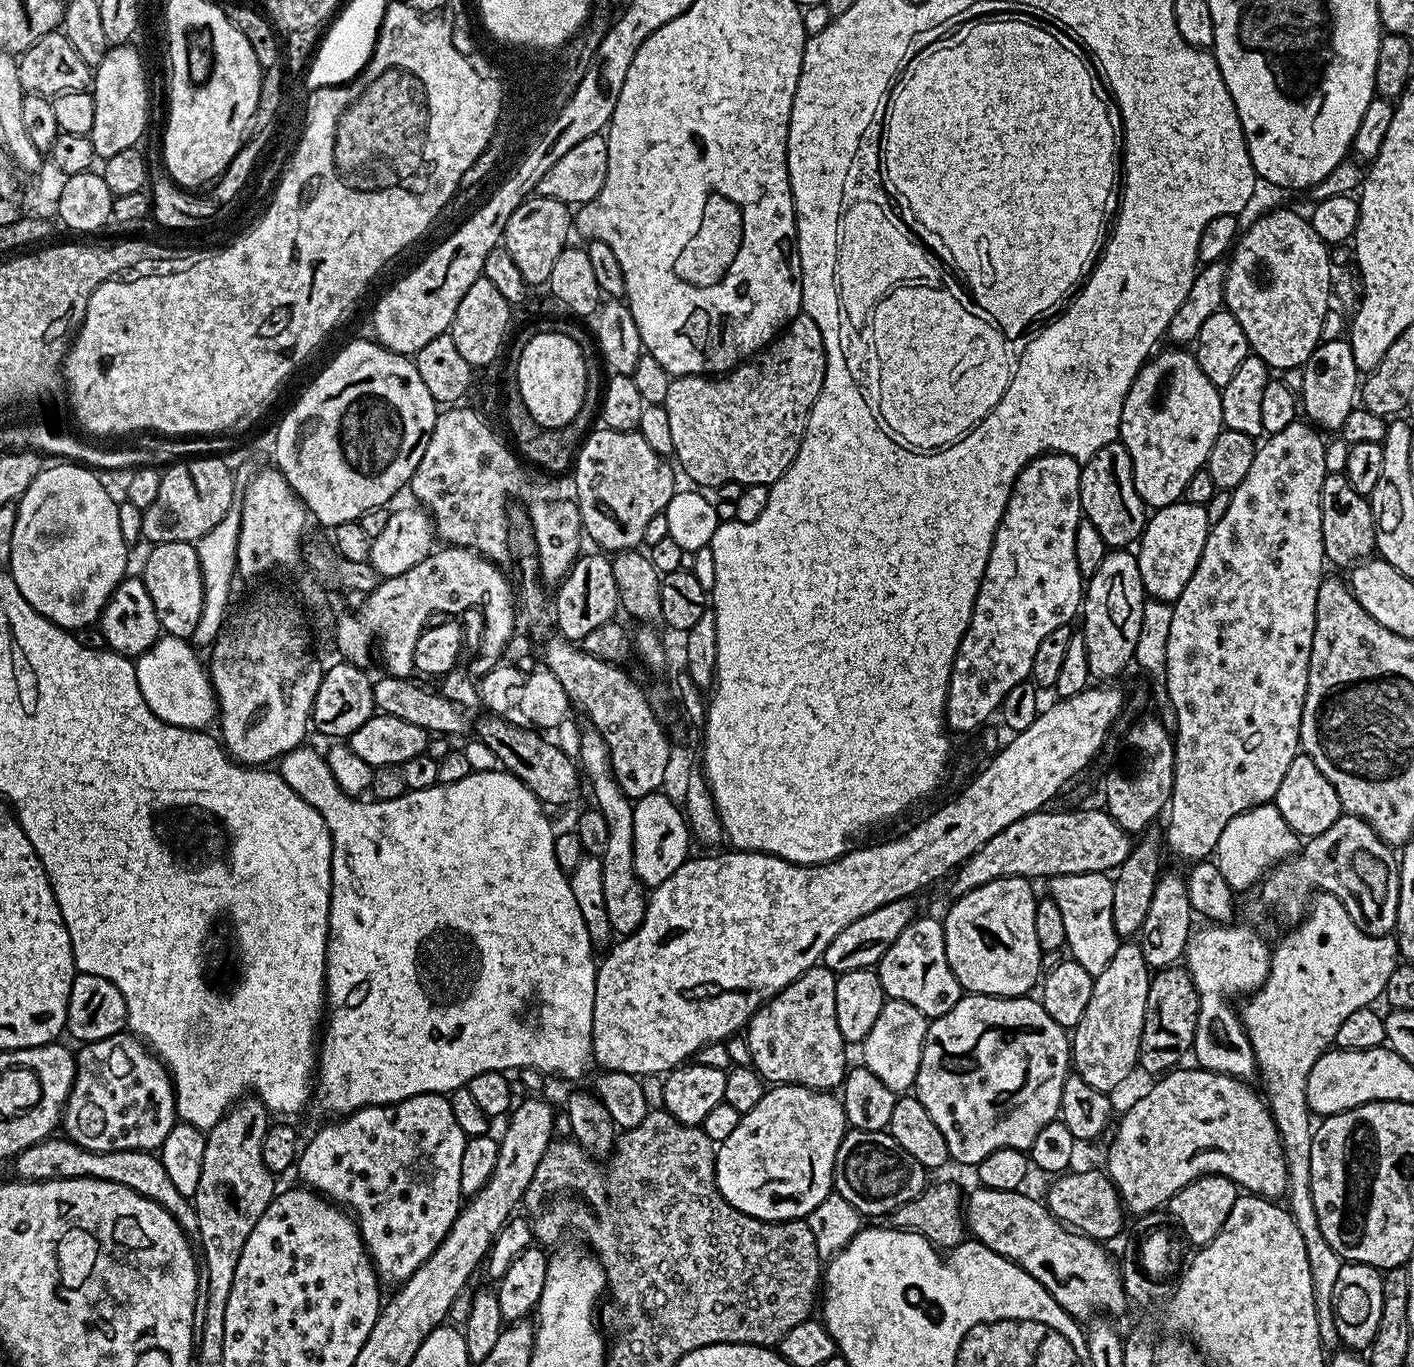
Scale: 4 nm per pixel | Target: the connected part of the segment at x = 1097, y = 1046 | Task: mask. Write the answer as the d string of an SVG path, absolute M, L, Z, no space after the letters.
M1123 941L1102 974L1093 977L1089 1005L1070 1038L1070 1060L1088 1086L1110 1094L1139 1063L1151 969L1137 941Z

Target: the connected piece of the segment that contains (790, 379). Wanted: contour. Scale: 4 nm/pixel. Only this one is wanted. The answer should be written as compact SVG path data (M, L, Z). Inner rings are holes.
M801 314L789 320L767 348L731 372L719 378L673 378L663 406L670 418L679 471L704 490L714 490L722 482L771 486L798 454L808 415L822 390L827 361L818 322Z

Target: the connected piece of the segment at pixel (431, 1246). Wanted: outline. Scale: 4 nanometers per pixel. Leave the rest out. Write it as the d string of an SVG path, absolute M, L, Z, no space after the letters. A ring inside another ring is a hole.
M439 1092L422 1094L414 1098L406 1098L397 1104L379 1104L369 1108L359 1108L357 1112L349 1112L343 1118L336 1118L325 1128L320 1128L312 1137L307 1137L306 1143L301 1147L299 1157L294 1165L295 1175L300 1175L299 1183L303 1187L320 1193L321 1196L329 1199L334 1204L343 1206L360 1227L360 1236L364 1239L364 1247L368 1249L368 1255L372 1257L372 1263L376 1265L376 1274L381 1281L392 1283L392 1286L399 1286L434 1254L434 1250L446 1238L448 1231L452 1229L452 1224L456 1220L462 1207L462 1193L460 1190L460 1179L462 1178L462 1150L466 1143L466 1137L462 1126L458 1126L458 1121L454 1118L454 1110L450 1110L450 1099L447 1095Z

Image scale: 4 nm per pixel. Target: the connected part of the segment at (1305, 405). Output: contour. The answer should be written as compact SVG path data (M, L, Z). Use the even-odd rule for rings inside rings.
M1347 340L1321 341L1302 366L1304 386L1300 393L1300 404L1305 417L1323 431L1338 432L1346 422L1350 410L1355 407L1360 385L1360 371L1354 362L1351 343Z

